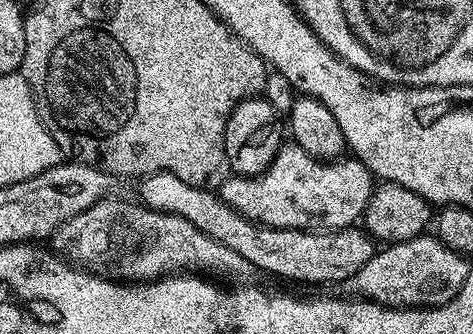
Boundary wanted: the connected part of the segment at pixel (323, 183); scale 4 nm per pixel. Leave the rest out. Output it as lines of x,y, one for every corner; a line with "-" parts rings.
287,143
279,150
271,166
259,176
228,175
218,185
217,196
240,218
261,225
278,229
334,231
352,226
362,216
372,188
373,175
360,161
319,161
301,146

